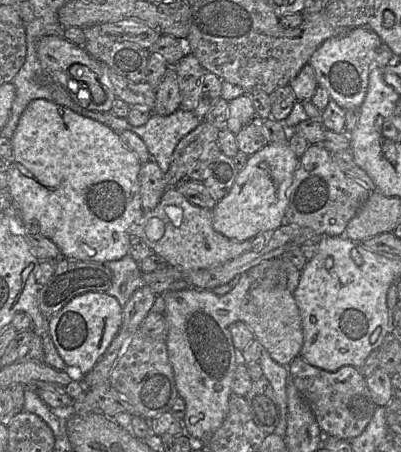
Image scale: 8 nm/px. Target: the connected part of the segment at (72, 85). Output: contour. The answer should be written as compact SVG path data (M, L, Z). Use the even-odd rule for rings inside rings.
M44 36L40 38L37 43L37 56L46 77L51 79L54 83L59 83L77 105L86 110L92 111L108 112L111 110L112 103L116 98L113 92L113 85L106 72L104 72L100 61L93 58L83 48L83 46L78 46L75 43L66 40L63 36ZM75 63L87 66L94 73L97 81L106 94L105 102L102 104L96 104L91 97L91 93L87 85L82 81L74 79L69 74L69 67Z

